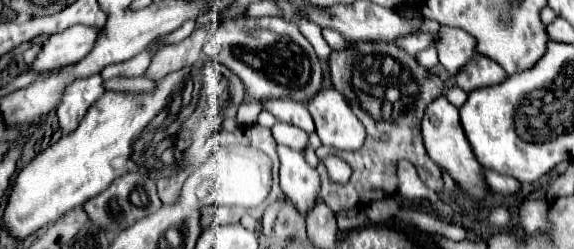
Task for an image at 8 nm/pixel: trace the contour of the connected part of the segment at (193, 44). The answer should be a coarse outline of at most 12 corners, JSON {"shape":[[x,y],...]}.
{"shape":[[195,30],[183,42],[161,48],[145,76],[163,78],[195,64],[207,30]]}

